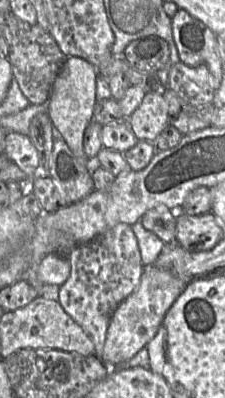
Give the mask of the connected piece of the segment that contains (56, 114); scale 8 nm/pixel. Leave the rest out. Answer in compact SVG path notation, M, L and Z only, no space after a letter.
M68 56L53 84L48 99L48 115L53 126L61 134L73 154L89 166L92 166L92 163L84 152L83 137L86 128L93 121L93 110L97 101L97 77L98 71L90 62L81 57Z

